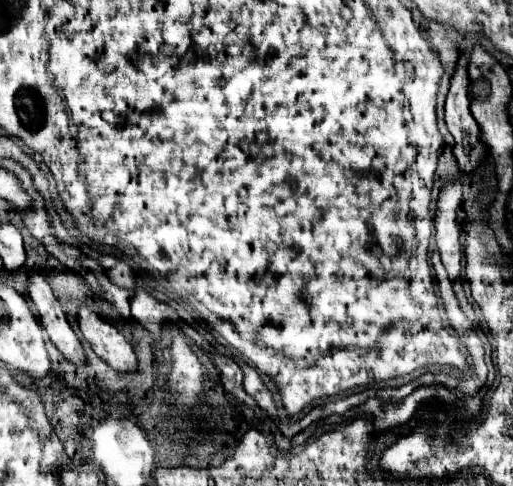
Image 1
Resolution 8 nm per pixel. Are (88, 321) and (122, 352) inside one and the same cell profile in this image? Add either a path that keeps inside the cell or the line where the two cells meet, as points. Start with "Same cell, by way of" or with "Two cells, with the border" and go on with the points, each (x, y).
Same cell, by way of (102, 335)

